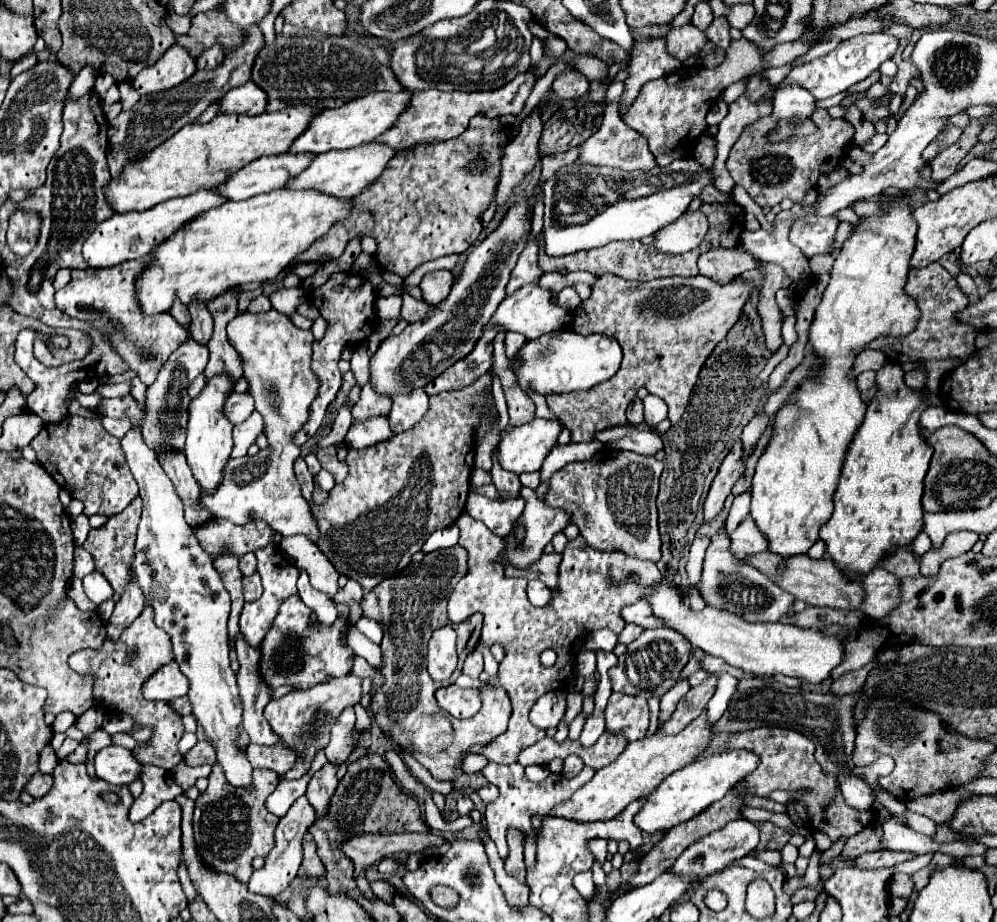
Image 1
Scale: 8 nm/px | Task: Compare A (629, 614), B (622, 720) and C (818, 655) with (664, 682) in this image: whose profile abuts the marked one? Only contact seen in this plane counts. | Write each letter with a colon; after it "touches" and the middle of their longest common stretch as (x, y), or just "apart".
A: touches (654, 627)
B: touches (630, 694)
C: touches (681, 635)

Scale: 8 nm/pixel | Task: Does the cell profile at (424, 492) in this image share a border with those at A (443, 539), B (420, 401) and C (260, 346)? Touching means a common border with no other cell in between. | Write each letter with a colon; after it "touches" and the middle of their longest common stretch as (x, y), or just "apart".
A: touches (435, 531)
B: touches (418, 421)
C: touches (305, 499)

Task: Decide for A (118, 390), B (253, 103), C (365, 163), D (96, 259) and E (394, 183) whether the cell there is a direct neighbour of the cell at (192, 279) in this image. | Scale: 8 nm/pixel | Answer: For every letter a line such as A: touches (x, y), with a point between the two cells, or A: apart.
A: apart
B: apart
C: touches (317, 191)
D: touches (186, 223)
E: touches (323, 234)

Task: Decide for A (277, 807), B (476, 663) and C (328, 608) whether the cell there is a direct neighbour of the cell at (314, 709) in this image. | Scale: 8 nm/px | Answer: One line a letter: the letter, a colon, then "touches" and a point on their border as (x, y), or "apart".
A: touches (293, 779)
B: apart
C: apart

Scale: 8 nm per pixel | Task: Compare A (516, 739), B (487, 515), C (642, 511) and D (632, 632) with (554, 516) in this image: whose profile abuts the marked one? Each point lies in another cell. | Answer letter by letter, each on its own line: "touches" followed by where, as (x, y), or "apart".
A: touches (503, 552)
B: touches (524, 506)
C: touches (558, 507)
D: apart

